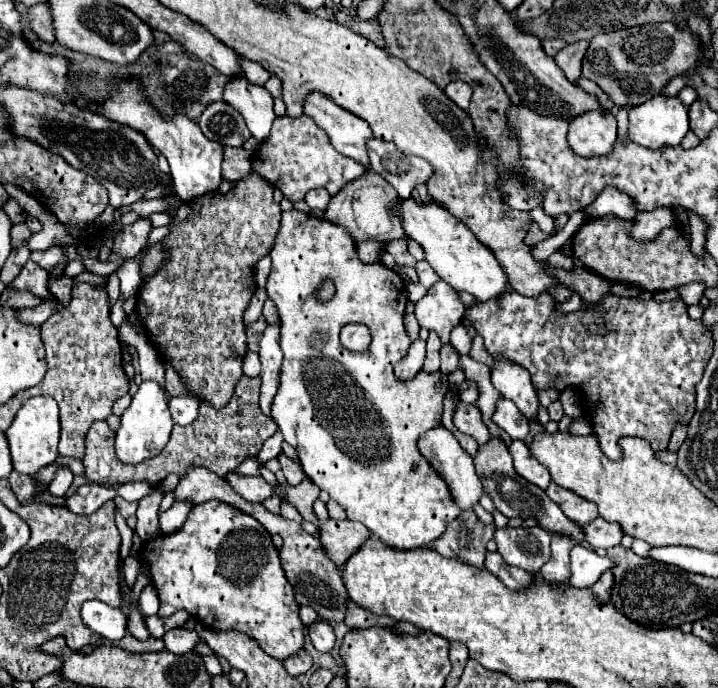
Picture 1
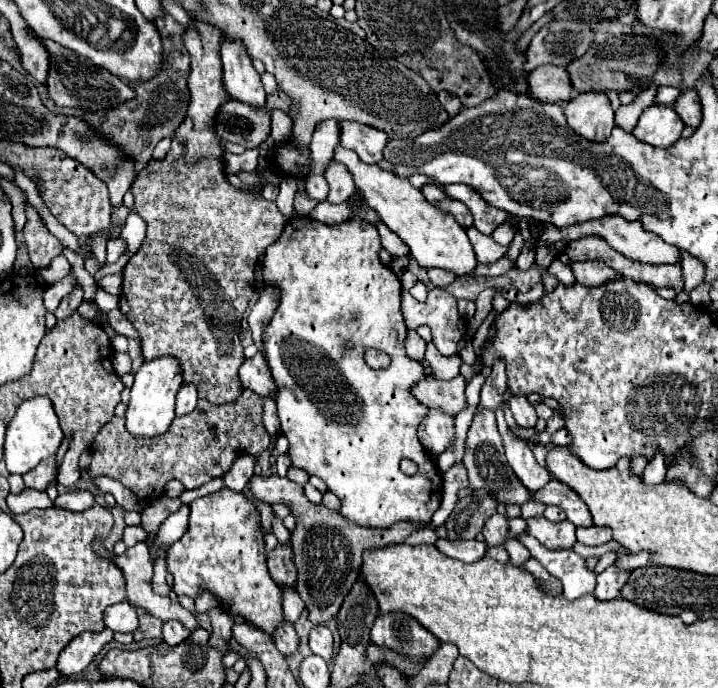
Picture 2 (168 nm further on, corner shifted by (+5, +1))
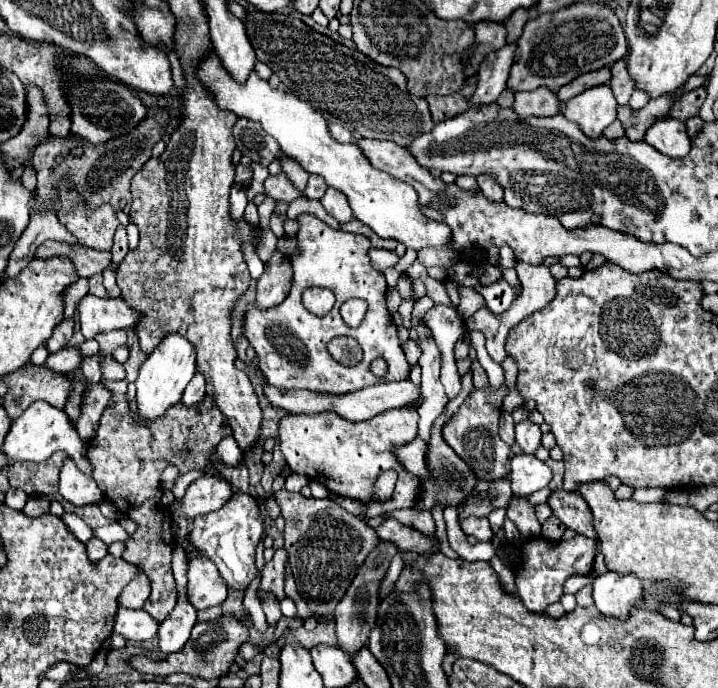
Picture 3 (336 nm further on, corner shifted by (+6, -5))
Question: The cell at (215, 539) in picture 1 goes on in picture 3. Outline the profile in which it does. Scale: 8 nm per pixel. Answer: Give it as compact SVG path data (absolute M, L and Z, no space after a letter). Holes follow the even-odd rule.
M234 492L230 502L224 504L224 508L210 514L202 514L192 520L190 546L194 546L194 550L200 556L216 564L228 588L246 590L250 582L258 576L254 558L256 558L256 546L262 540L262 534L264 534L264 518L260 514L258 500L250 494Z

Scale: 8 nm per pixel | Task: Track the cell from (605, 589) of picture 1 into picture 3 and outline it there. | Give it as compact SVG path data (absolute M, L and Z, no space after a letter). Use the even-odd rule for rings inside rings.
M608 572L594 580L594 604L604 616L626 618L632 606L638 606L644 586L634 574Z

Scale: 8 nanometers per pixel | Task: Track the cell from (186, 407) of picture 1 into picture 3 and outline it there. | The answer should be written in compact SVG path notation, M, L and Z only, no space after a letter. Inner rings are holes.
M200 372L194 374L194 378L190 380L190 384L186 386L184 394L182 394L182 404L184 406L196 406L206 394L206 382L204 382L204 376Z

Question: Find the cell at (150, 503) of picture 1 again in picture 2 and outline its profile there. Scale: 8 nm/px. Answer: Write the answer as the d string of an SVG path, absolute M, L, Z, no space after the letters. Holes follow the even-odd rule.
M129 526L129 528L123 530L121 542L123 542L127 548L131 548L131 546L135 546L137 542L143 542L145 536L147 536L147 532L145 532L141 526Z

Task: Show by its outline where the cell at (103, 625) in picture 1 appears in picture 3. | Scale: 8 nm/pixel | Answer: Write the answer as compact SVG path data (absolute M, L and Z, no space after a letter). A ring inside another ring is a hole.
M120 608L114 620L114 632L132 642L150 640L158 632L158 622L146 610Z

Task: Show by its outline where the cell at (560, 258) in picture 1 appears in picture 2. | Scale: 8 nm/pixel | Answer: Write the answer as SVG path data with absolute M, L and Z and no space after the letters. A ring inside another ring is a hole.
M555 260L555 262L549 266L549 272L551 272L561 284L565 284L565 286L573 286L573 284L575 284L575 276L573 276L571 268L569 268L567 264L559 262L559 260Z

